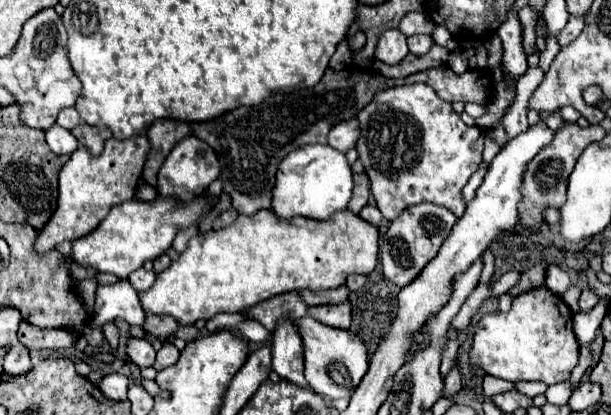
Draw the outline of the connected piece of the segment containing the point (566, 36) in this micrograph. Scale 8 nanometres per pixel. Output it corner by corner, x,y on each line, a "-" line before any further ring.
569,18
569,22
567,22
567,26
557,34
557,44
561,46
561,48
565,48
565,46
569,46
579,34
581,34
581,30
583,30
583,18

